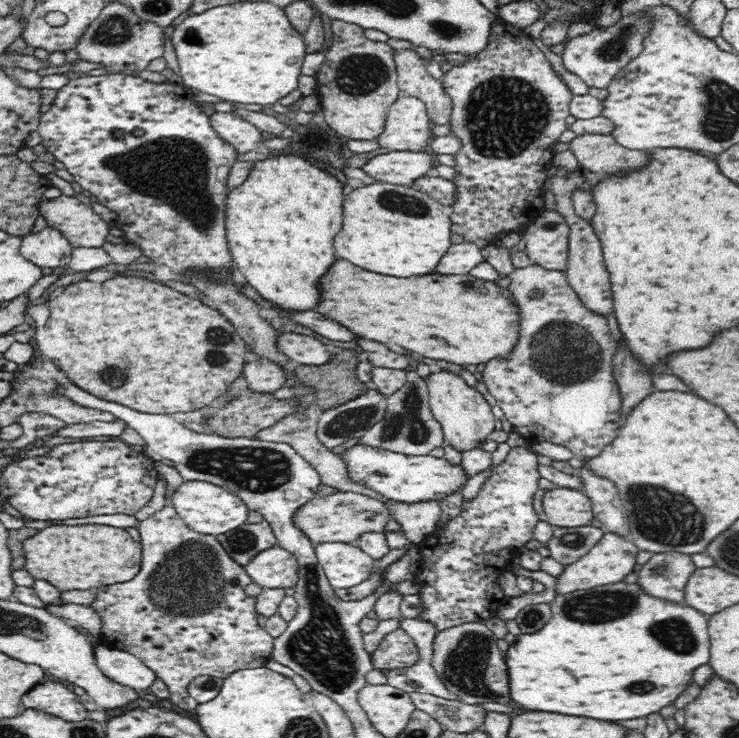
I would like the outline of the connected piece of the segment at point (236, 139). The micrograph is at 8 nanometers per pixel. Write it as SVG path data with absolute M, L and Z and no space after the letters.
M216 111L209 119L214 130L239 153L256 150L262 142L261 130L236 114Z

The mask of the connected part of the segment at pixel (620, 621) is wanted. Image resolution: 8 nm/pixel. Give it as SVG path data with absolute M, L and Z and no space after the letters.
M624 580L588 591L561 594L548 605L554 618L540 632L518 636L506 654L510 696L520 708L610 722L644 718L674 704L694 684L694 671L709 664L711 642L704 613L684 603L656 598L637 582L628 584Z

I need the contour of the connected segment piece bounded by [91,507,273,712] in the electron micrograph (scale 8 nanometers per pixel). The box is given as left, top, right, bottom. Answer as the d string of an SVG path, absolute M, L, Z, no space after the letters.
M163 507L160 511L155 512L144 521L138 522L138 529L141 536L141 566L138 574L125 583L116 583L106 586L105 589L96 589L95 601L91 607L100 615L103 622L103 638L104 646L111 649L118 649L134 656L137 656L147 667L154 671L159 680L162 680L170 691L170 702L186 711L192 711L197 708L197 703L190 697L188 686L194 678L198 676L212 676L213 678L228 678L230 674L238 672L238 670L256 669L264 667L266 662L270 660L270 652L272 652L273 638L270 637L268 631L265 631L258 625L256 616L257 597L249 596L244 588L253 582L245 571L245 567L238 565L232 560L232 557L224 550L224 547L218 542L215 536L200 534L192 530L176 512L174 507Z

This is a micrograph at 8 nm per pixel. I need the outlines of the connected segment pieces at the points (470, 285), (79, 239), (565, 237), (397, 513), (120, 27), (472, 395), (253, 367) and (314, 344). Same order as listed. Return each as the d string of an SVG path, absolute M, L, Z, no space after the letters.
M338 260L330 274L326 274L324 286L322 304L316 308L324 316L340 322L364 339L387 346L394 342L400 348L418 352L433 361L445 360L463 367L486 364L493 358L506 358L520 339L519 308L508 287L502 289L497 281L482 280L470 273L447 275L434 272L420 278L390 278L366 272L346 260Z
M62 195L39 208L48 227L60 231L74 248L100 248L106 242L111 226L81 197Z
M543 211L522 235L531 261L546 270L567 270L570 226L558 212Z
M382 500L382 503L389 510L390 518L400 524L409 542L414 544L432 534L441 520L442 507L438 500L415 503Z
M107 2L98 18L83 31L75 50L82 60L104 64L110 73L122 72L127 67L144 70L150 61L164 54L164 33L159 24L140 18L129 6Z
M441 371L427 377L430 412L441 424L444 442L443 446L450 446L460 454L472 449L478 449L494 432L496 417L488 402L480 392L464 383L464 380L451 371Z
M262 358L246 363L242 375L246 388L254 393L273 393L284 384L282 367Z
M281 334L277 345L286 356L300 365L317 367L326 364L333 356L322 342L304 334Z

